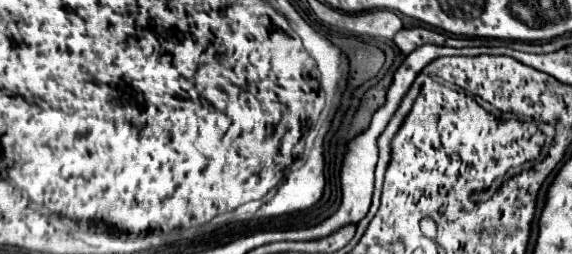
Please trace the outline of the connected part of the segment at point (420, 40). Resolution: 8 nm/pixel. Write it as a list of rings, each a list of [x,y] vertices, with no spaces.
[[[402,28],[396,36],[394,36],[396,46],[404,52],[410,54],[412,50],[416,50],[418,46],[424,44],[438,44],[438,46],[454,46],[454,48],[464,48],[464,46],[494,46],[494,40],[480,40],[480,38],[450,38],[450,36],[442,36],[440,32],[428,30],[428,28]]]

